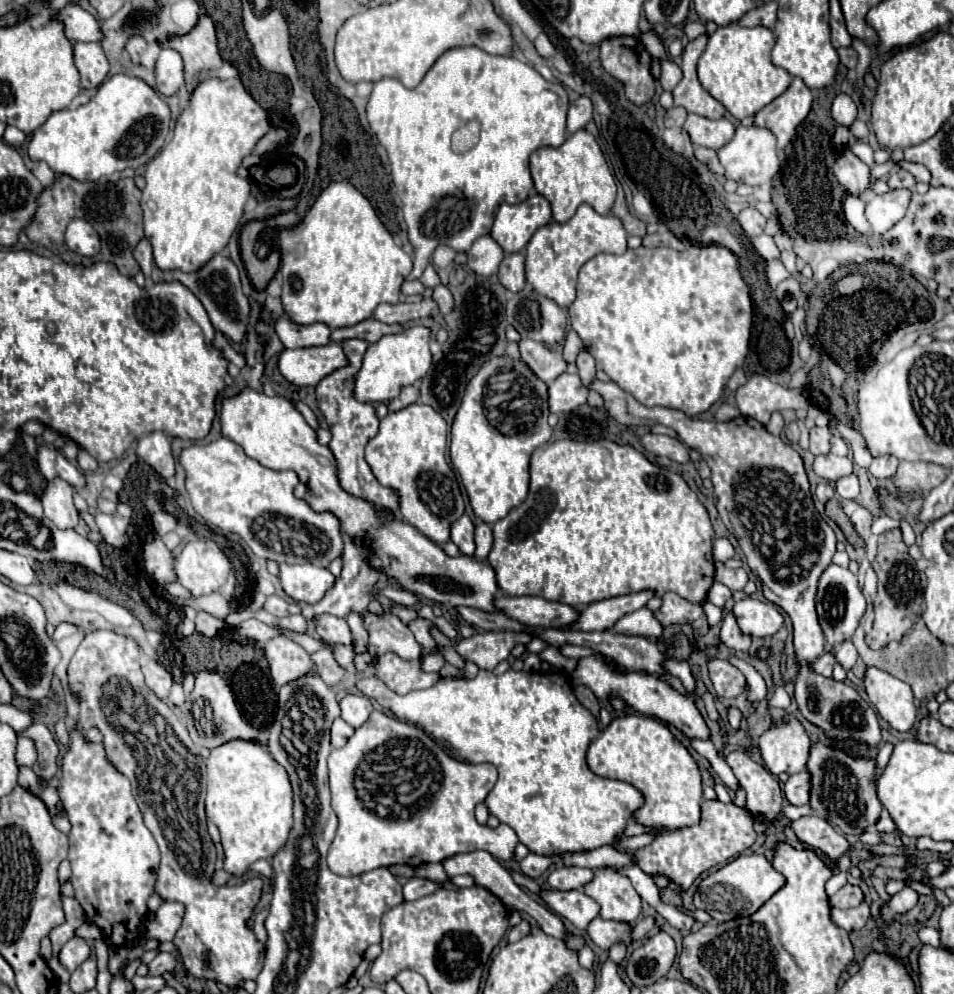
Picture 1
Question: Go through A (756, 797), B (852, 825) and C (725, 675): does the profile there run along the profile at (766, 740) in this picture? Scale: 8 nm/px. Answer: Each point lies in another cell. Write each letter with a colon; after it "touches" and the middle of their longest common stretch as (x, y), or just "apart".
A: touches (768, 771)
B: touches (808, 756)
C: apart

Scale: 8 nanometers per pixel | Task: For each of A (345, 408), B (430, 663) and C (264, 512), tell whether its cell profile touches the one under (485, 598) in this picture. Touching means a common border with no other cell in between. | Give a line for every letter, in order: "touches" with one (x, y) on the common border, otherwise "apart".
A: touches (350, 492)
B: apart
C: touches (260, 462)

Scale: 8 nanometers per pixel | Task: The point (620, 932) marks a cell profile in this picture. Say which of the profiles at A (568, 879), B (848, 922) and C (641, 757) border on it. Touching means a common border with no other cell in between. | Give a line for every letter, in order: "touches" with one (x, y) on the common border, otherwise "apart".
A: apart
B: apart
C: apart

